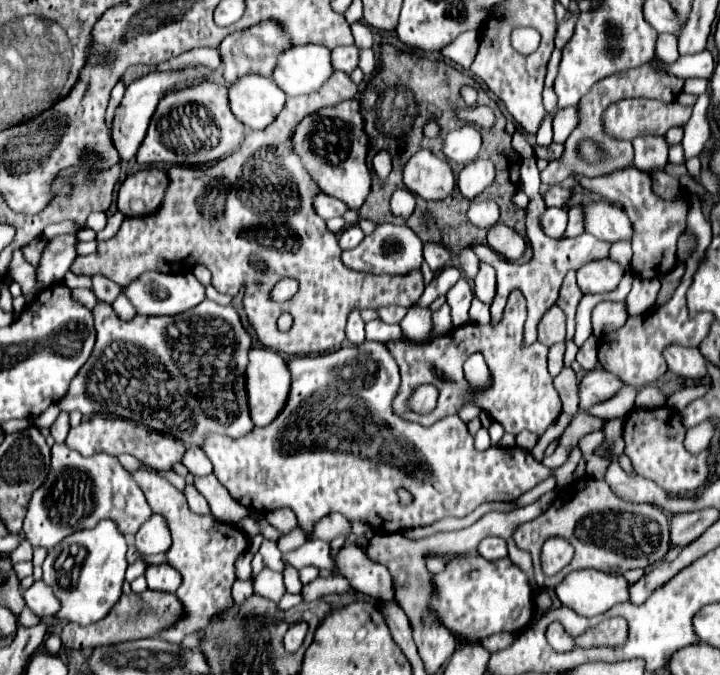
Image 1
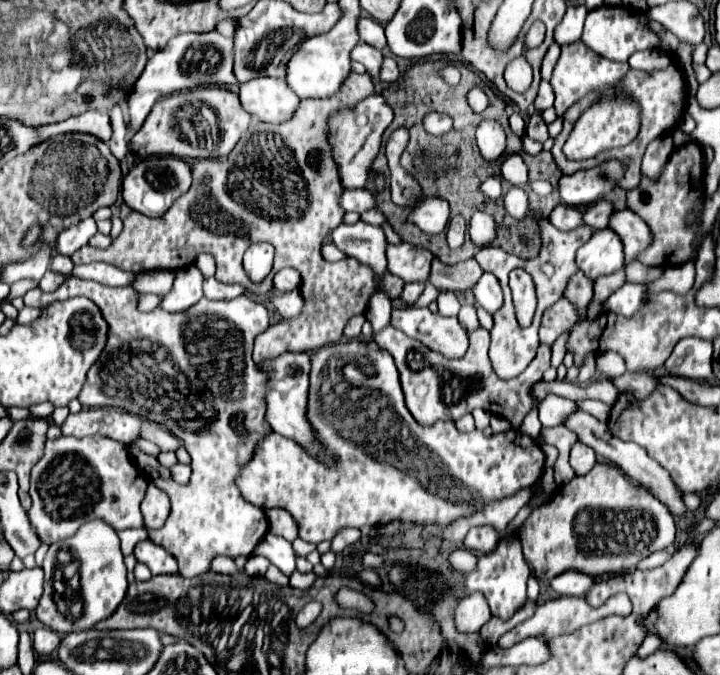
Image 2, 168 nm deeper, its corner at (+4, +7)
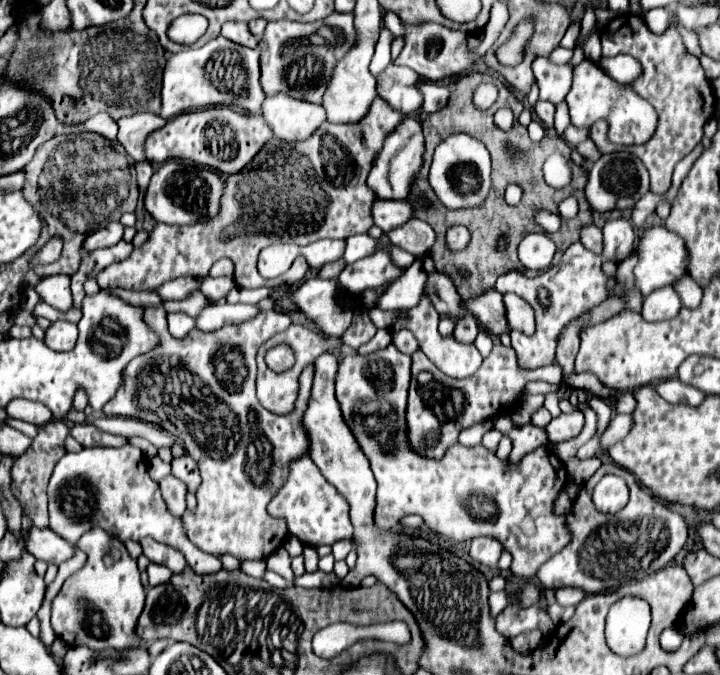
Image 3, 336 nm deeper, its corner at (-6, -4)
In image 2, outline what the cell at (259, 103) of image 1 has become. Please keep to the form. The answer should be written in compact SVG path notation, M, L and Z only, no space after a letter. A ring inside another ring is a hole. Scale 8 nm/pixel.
M256 77L240 85L240 101L244 109L264 123L288 121L298 109L300 97L284 79Z

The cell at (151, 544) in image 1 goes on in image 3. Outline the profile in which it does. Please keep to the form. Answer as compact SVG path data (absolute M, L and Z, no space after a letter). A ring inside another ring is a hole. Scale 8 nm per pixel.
M168 476L160 482L160 490L168 512L172 516L182 516L186 510L186 486L174 476Z

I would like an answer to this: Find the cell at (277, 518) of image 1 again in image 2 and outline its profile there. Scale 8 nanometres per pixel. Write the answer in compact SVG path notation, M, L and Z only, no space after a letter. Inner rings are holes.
M270 509L266 511L266 517L270 521L270 533L284 537L286 541L294 541L298 537L298 527L292 521L292 515L284 509Z

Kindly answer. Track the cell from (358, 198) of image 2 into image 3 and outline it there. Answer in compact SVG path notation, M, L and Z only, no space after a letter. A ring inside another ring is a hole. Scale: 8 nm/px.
M374 200L372 204L372 220L384 232L408 222L412 212L414 208L406 200Z

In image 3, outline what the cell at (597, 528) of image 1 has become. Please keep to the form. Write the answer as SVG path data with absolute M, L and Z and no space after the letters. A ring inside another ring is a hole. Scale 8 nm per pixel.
M602 464L600 470L578 490L574 508L566 514L566 528L572 532L570 542L556 552L538 570L538 580L546 590L558 590L562 586L580 586L588 594L600 594L612 588L614 576L642 576L652 574L668 566L668 562L682 550L688 538L688 528L676 512L664 508L664 504L642 488L628 470L618 464ZM606 474L622 476L630 488L628 504L616 514L602 514L594 508L592 492L598 480ZM614 538L614 550L612 550Z

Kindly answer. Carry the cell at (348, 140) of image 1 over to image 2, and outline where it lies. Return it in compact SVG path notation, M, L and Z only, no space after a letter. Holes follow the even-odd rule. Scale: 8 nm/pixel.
M372 95L356 109L342 109L330 117L330 143L334 145L334 159L338 161L340 179L346 189L358 189L366 185L370 177L370 165L380 151L382 133L392 123L392 119L394 113L382 95Z

